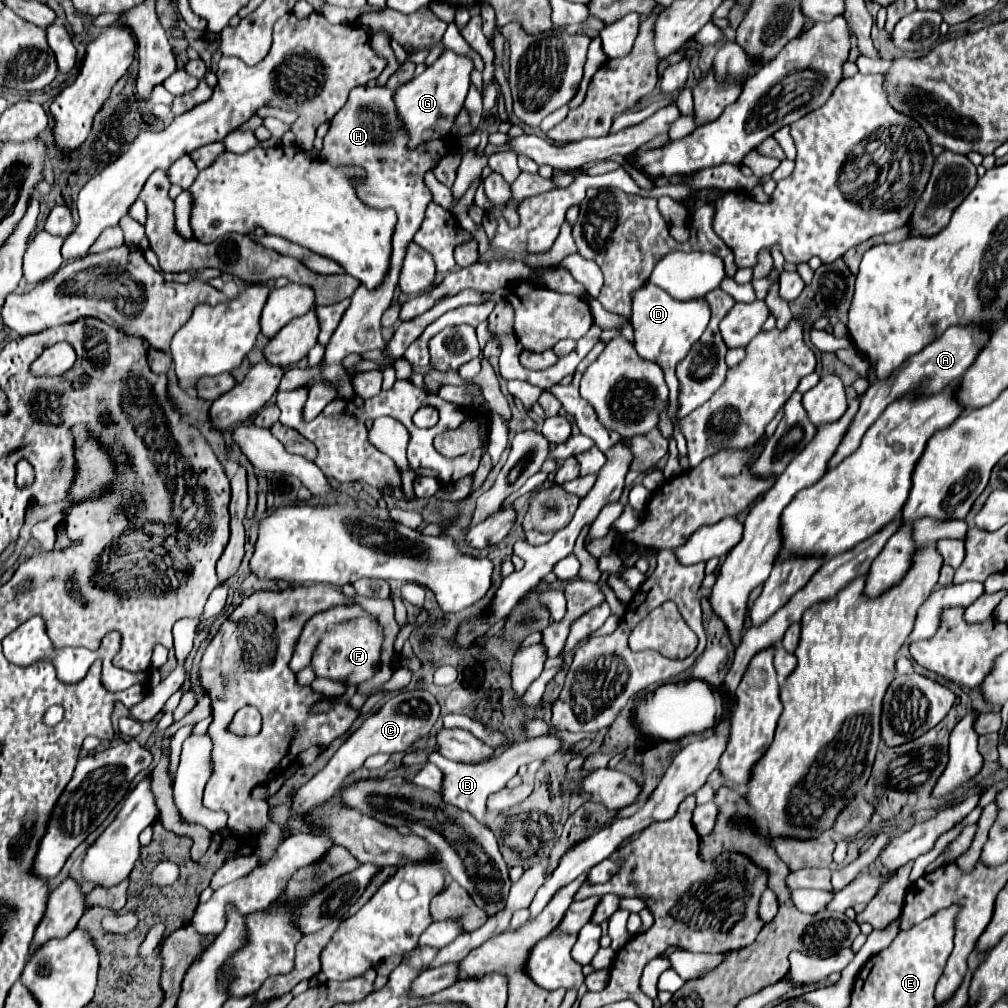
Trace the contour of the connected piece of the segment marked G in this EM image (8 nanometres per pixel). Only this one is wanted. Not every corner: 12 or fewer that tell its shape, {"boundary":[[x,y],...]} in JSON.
{"boundary":[[446,50],[394,92],[410,150],[444,138],[472,62]]}

